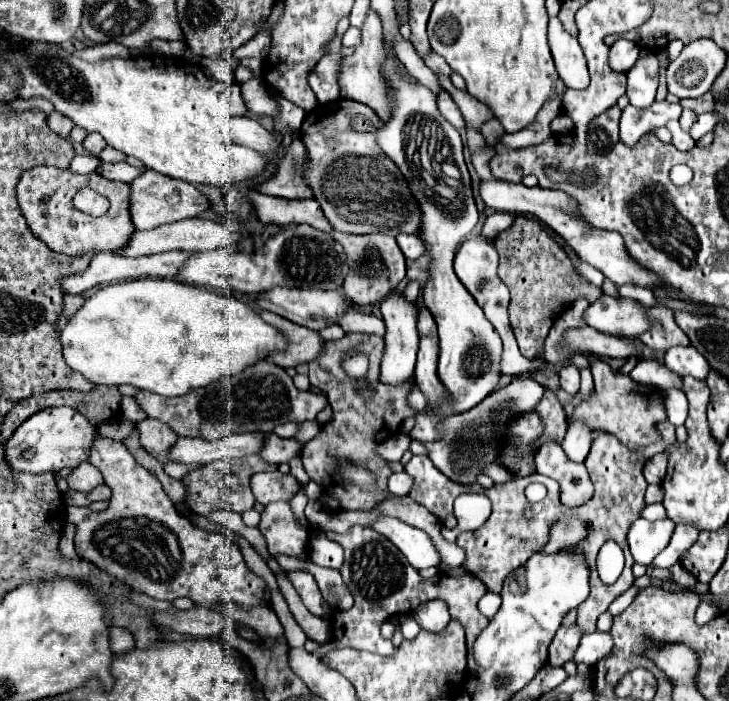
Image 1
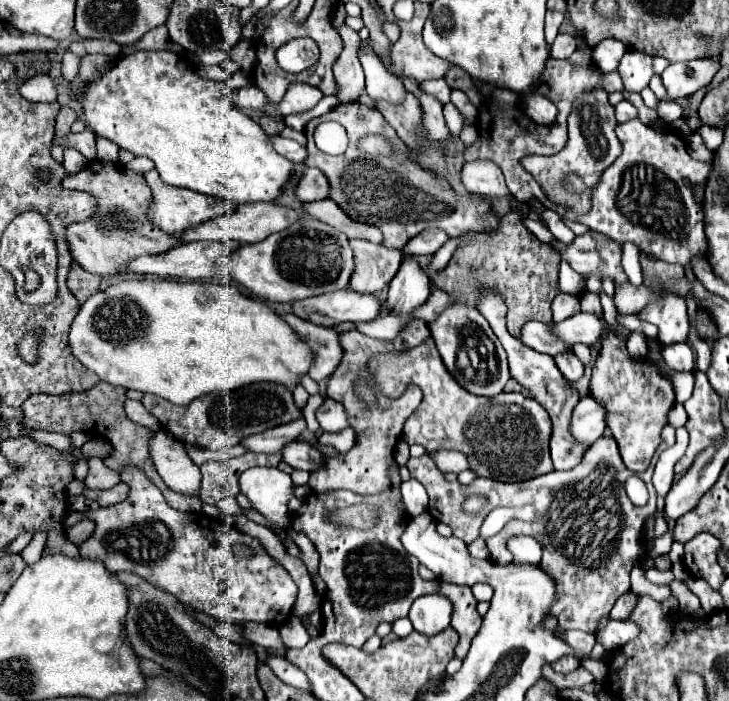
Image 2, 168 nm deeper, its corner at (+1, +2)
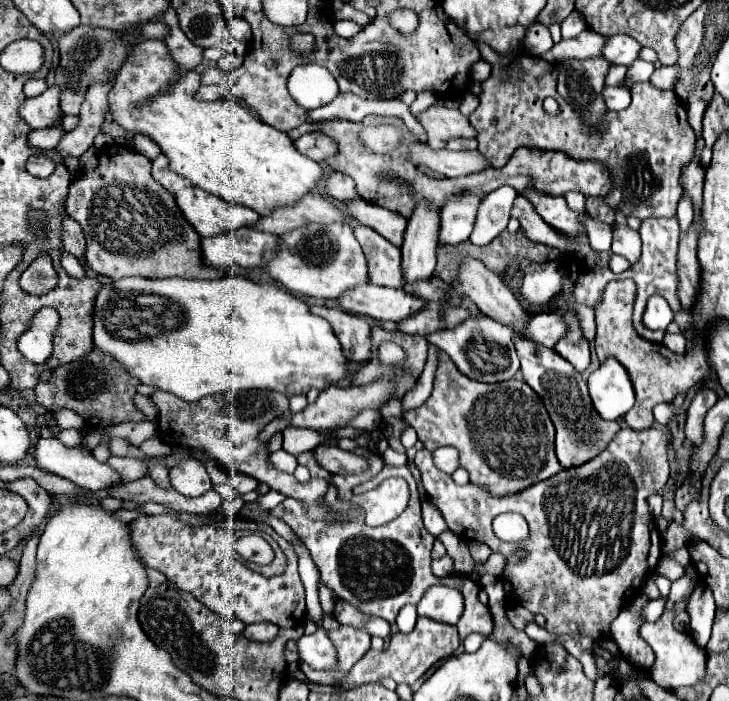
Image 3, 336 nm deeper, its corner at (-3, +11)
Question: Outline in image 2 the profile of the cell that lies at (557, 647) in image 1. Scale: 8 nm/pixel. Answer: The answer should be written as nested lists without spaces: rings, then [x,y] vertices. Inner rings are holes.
[[[564,657],[564,659],[556,661],[556,663],[552,663],[552,669],[558,671],[558,673],[570,673],[570,671],[574,671],[578,665],[580,665],[580,663],[578,663],[574,657]]]

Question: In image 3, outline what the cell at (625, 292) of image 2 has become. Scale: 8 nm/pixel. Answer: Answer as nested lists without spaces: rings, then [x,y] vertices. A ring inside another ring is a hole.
[[[614,224],[612,252],[628,258],[628,262],[634,264],[632,258],[640,258],[640,234],[630,230],[628,226],[616,226]]]

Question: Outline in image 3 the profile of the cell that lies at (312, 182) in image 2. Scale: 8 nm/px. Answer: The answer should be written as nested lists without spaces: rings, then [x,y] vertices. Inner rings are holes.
[[[332,172],[330,176],[326,176],[324,192],[326,192],[326,196],[330,196],[334,200],[340,200],[340,202],[358,198],[356,188],[354,188],[354,180],[348,178],[346,174],[340,174],[340,172]]]

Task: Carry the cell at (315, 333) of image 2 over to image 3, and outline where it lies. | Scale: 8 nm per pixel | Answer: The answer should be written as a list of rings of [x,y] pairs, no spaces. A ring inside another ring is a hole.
[[[310,306],[310,312],[322,316],[332,324],[336,338],[342,344],[342,352],[352,362],[366,362],[370,358],[370,324],[366,318],[348,314],[340,308],[324,308],[324,306]]]

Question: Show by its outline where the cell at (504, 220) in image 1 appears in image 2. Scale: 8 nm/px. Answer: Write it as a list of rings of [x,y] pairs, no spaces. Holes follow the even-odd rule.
[[[358,103],[338,105],[328,115],[310,121],[308,127],[304,129],[304,135],[308,137],[306,165],[320,169],[328,177],[332,189],[330,199],[334,199],[340,205],[340,209],[344,209],[344,213],[348,213],[352,219],[382,229],[386,247],[394,247],[402,251],[412,237],[416,237],[418,233],[430,227],[444,229],[450,237],[460,237],[466,231],[478,231],[482,227],[480,225],[482,213],[490,211],[492,207],[488,199],[482,199],[482,207],[480,207],[480,197],[472,193],[458,195],[444,177],[434,175],[430,169],[422,167],[412,157],[412,153],[408,153],[404,141],[396,135],[396,131],[386,123],[382,113],[376,109],[368,109]],[[322,121],[338,121],[346,129],[350,143],[342,155],[338,157],[326,155],[314,145],[312,135]],[[368,133],[384,133],[388,139],[392,139],[396,151],[390,157],[370,157],[362,153],[358,149],[358,139]],[[434,199],[436,199],[436,209],[434,209]]]

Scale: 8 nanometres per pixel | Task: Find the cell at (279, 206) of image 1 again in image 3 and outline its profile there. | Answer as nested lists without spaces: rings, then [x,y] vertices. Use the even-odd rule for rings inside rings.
[[[358,198],[358,200],[348,202],[348,216],[352,220],[356,220],[358,224],[374,228],[380,236],[384,236],[392,244],[396,244],[396,246],[402,244],[402,234],[406,230],[406,220],[400,214]]]

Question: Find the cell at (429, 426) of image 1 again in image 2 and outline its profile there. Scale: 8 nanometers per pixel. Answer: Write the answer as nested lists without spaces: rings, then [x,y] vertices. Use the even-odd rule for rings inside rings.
[[[426,339],[422,345],[408,349],[408,351],[382,353],[368,363],[368,371],[376,379],[380,393],[384,393],[388,397],[400,397],[402,391],[406,389],[406,385],[410,385],[410,383],[418,385],[422,389],[424,401],[418,405],[418,409],[404,423],[402,439],[408,445],[418,443],[426,449],[426,453],[434,453],[434,451],[442,451],[442,449],[460,451],[468,457],[470,471],[474,471],[476,477],[488,477],[488,479],[502,481],[502,483],[528,481],[528,479],[534,479],[534,477],[540,477],[540,475],[554,471],[550,451],[548,451],[552,425],[550,425],[550,417],[544,411],[544,407],[538,401],[534,401],[532,397],[526,397],[522,393],[500,393],[500,395],[490,397],[490,399],[468,393],[448,373],[432,339]]]

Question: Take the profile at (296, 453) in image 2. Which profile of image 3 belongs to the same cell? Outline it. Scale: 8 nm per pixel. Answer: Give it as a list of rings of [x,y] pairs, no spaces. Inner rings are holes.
[[[324,446],[312,450],[316,462],[326,468],[330,474],[352,474],[362,472],[366,468],[366,460],[354,452],[346,452],[338,446]]]

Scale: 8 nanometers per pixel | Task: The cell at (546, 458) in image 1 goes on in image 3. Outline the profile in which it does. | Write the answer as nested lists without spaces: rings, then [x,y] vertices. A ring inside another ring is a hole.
[[[514,334],[514,346],[520,358],[520,372],[528,386],[542,398],[554,426],[556,426],[556,456],[562,468],[572,468],[588,462],[592,456],[598,456],[612,436],[620,430],[616,422],[604,422],[596,410],[592,408],[586,382],[580,372],[572,368],[564,358],[558,356],[552,348],[540,348],[540,344],[532,344],[532,340]]]

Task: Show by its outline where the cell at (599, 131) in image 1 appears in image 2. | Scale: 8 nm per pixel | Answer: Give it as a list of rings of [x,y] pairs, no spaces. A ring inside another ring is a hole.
[[[592,89],[588,93],[582,93],[574,101],[574,109],[568,117],[568,143],[566,147],[552,156],[532,155],[524,157],[524,169],[532,173],[532,177],[540,183],[540,187],[546,191],[546,195],[562,205],[570,205],[580,213],[586,213],[590,209],[590,193],[566,193],[566,187],[562,185],[562,179],[568,173],[576,173],[584,179],[586,187],[592,189],[600,181],[600,173],[620,155],[620,141],[614,135],[616,117],[614,107],[608,103],[608,93],[604,89]]]

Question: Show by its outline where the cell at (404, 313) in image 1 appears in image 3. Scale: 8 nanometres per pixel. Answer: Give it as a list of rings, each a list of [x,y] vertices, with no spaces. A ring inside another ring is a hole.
[[[420,204],[406,228],[402,244],[402,274],[406,282],[428,280],[436,268],[436,234],[440,214],[428,204]]]

